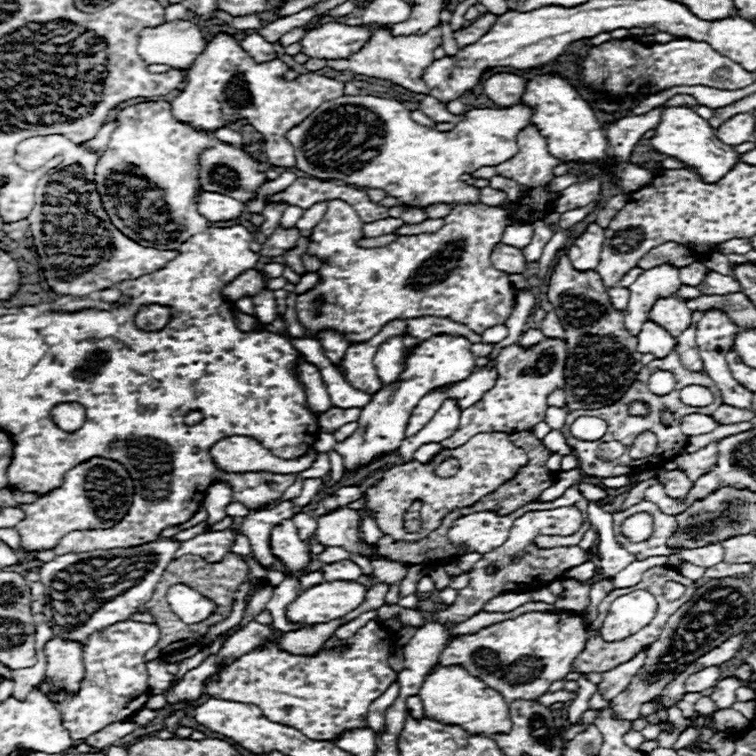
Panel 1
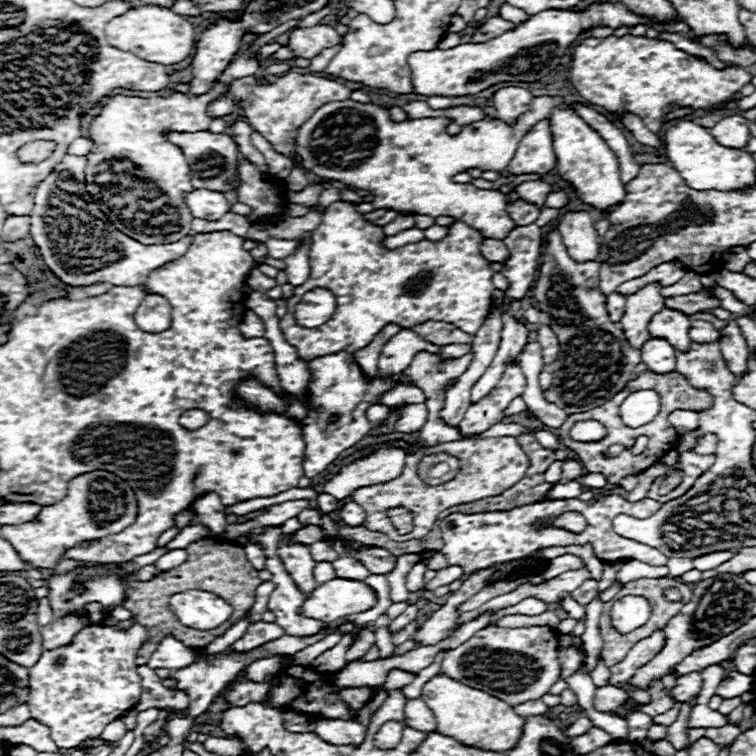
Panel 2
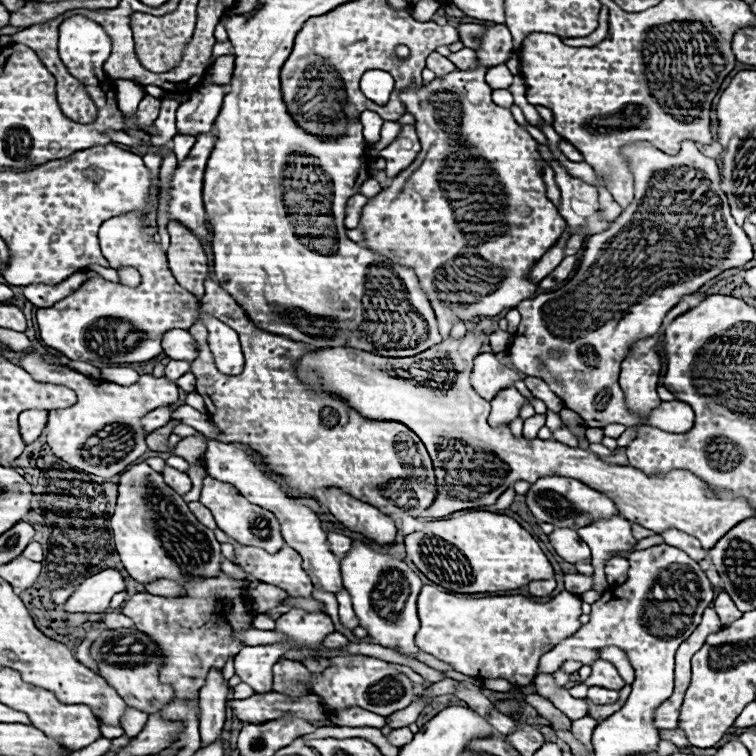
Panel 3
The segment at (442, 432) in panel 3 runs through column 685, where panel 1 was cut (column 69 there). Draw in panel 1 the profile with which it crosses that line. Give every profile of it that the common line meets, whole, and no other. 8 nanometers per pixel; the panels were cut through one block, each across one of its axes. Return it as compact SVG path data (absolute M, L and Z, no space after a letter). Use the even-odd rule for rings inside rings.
M90 458L68 470L60 488L40 496L34 504L30 504L30 510L36 512L30 512L16 526L22 538L22 550L24 552L52 550L68 532L110 528L126 516L132 504L132 496L134 480L120 462L108 458Z

